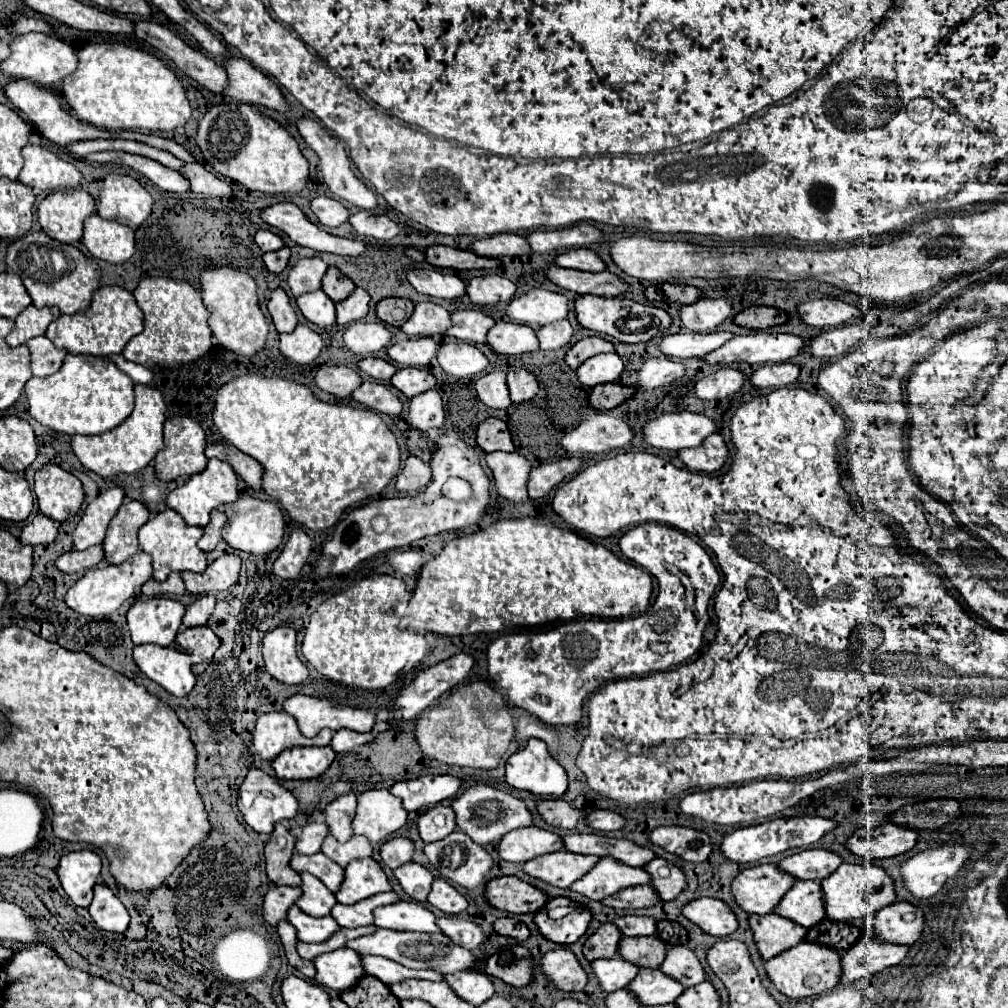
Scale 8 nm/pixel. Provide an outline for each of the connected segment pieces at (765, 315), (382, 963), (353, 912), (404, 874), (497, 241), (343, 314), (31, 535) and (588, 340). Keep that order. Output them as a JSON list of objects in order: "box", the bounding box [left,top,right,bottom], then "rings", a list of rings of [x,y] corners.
[{"box":[733,307,787,331],"rings":[[[747,307],[733,317],[733,323],[751,331],[763,331],[773,325],[781,325],[787,321],[787,315],[775,307]]]},{"box":[361,955,443,983],"rings":[[[361,955],[361,965],[367,975],[377,977],[379,981],[387,983],[397,983],[403,979],[431,979],[439,981],[443,975],[433,971],[433,969],[407,969],[391,959],[379,957],[379,955]]]},{"box":[331,891,399,927],"rings":[[[393,891],[387,893],[377,893],[373,897],[367,897],[355,905],[341,905],[337,903],[331,909],[333,919],[337,921],[339,927],[361,927],[361,925],[371,925],[373,923],[373,909],[381,905],[391,905],[393,901],[399,901],[399,897]]]},{"box":[393,863,433,903],"rings":[[[405,863],[405,865],[397,867],[393,873],[395,873],[401,889],[411,899],[415,899],[417,903],[425,903],[427,901],[429,885],[433,883],[433,873],[429,869],[425,869],[419,863]]]},{"box":[469,235,529,259],"rings":[[[493,235],[485,239],[475,239],[469,249],[479,257],[501,259],[501,257],[515,257],[529,253],[529,243],[523,235]]]},{"box":[337,289,369,325],"rings":[[[355,289],[345,301],[337,303],[337,325],[349,325],[353,321],[359,321],[367,315],[367,305],[369,305],[369,295],[363,289]]]},{"box":[21,515,57,545],"rings":[[[37,515],[31,523],[23,527],[21,543],[41,545],[41,543],[51,543],[55,537],[57,537],[57,523],[45,515]]]},{"box":[565,337,613,369],"rings":[[[583,337],[565,353],[565,363],[571,369],[577,369],[589,357],[599,355],[599,353],[609,353],[609,351],[613,351],[613,345],[605,341],[603,337]]]}]

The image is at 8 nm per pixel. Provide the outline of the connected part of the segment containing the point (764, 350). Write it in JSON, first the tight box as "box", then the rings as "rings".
{"box":[701,333,805,365],"rings":[[[751,333],[751,335],[733,335],[725,345],[713,353],[703,355],[701,359],[707,365],[731,365],[731,363],[783,363],[799,353],[805,343],[797,335],[787,333]]]}

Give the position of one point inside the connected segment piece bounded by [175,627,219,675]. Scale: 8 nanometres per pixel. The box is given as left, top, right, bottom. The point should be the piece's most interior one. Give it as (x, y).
(201, 641)

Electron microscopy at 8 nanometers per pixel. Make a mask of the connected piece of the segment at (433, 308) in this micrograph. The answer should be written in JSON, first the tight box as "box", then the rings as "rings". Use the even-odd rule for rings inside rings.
{"box":[401,303,449,337],"rings":[[[417,303],[413,315],[401,325],[401,331],[409,337],[443,335],[449,329],[449,311],[435,303]]]}

